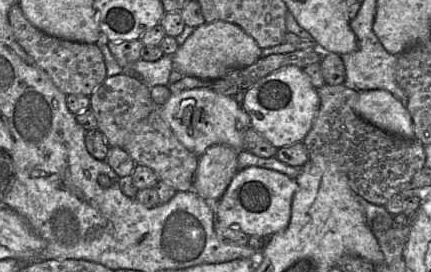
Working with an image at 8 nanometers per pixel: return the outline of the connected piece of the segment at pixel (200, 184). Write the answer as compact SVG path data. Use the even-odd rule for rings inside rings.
M223 144L210 146L198 159L192 191L196 192L208 204L213 205L214 210L214 203L223 196L237 171L238 152L236 150Z

